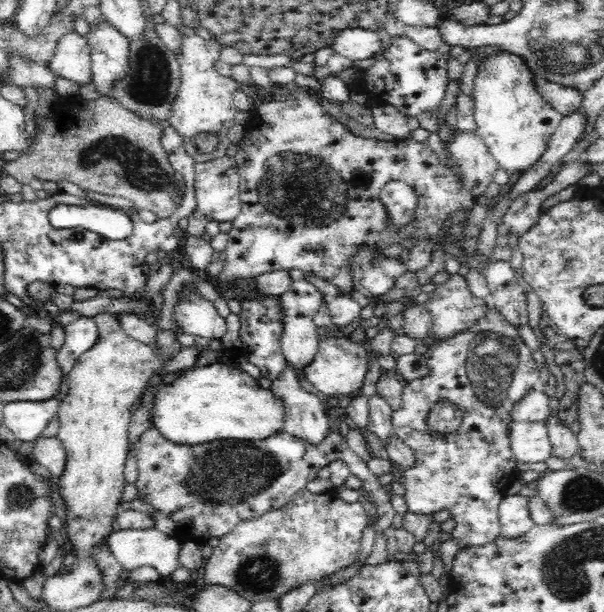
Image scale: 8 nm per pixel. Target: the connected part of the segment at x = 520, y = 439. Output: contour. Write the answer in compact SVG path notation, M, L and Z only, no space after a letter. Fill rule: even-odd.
M515 421L510 425L510 447L517 461L538 463L552 456L545 422Z

